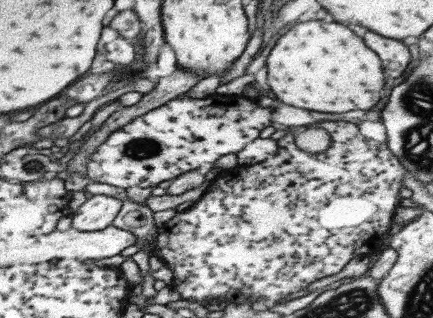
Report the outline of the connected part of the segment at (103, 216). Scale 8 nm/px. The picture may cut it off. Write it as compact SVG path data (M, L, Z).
M101 194L89 195L75 212L69 213L72 217L71 227L78 231L103 230L112 225L121 209L120 199Z

